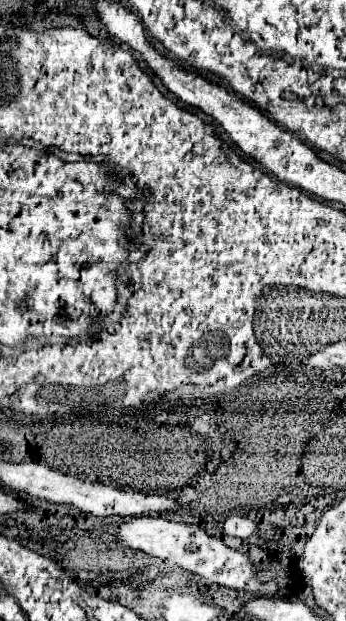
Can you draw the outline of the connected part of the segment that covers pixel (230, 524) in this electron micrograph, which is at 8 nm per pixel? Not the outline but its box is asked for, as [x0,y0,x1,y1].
[224,516,254,538]

